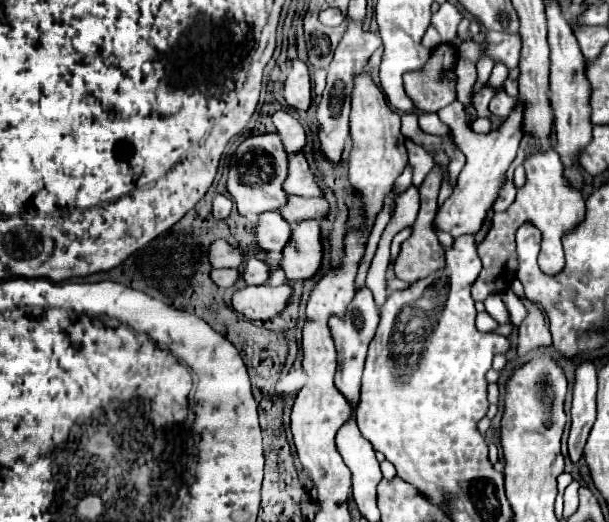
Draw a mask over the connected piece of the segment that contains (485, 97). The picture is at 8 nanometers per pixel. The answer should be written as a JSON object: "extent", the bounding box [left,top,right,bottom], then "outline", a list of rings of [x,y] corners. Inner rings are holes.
{"extent":[473,87,503,117],"outline":[[[483,87],[477,95],[475,95],[475,99],[473,99],[473,103],[475,103],[475,109],[477,109],[478,117],[489,117],[490,112],[487,112],[487,108],[491,101],[491,97],[497,93],[497,91],[503,91],[503,87],[499,89],[494,89],[493,87]]]}

